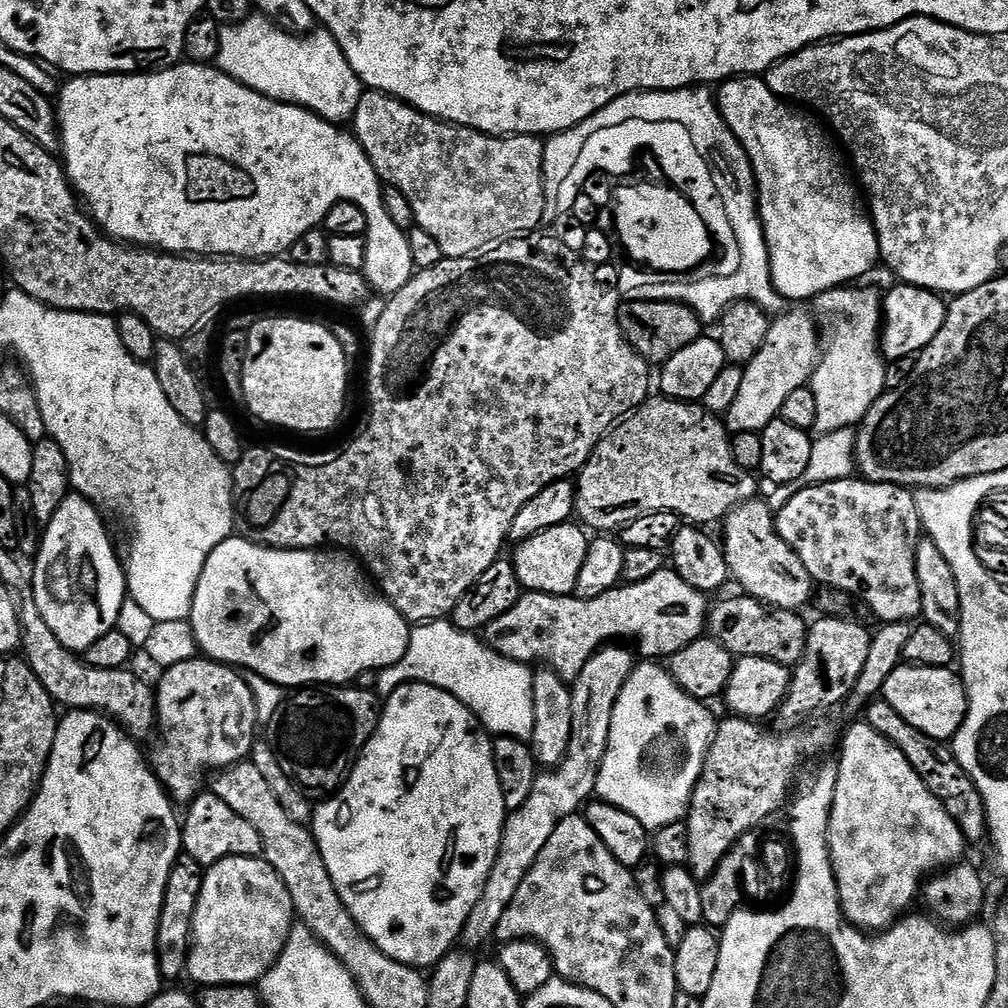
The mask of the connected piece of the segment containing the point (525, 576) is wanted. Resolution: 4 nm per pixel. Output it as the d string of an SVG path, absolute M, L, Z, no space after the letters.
M569 522L550 526L546 530L536 532L534 538L519 541L515 545L516 556L511 557L511 562L516 568L521 589L551 596L573 595L578 586L582 562L586 562L589 539L589 533L579 523Z

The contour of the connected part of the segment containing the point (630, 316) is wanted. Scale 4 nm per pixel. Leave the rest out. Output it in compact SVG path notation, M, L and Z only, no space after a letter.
M625 299L618 310L618 322L626 342L649 365L663 366L670 357L678 354L682 346L690 346L702 334L702 323L698 313L690 305L681 304L678 301L630 301Z

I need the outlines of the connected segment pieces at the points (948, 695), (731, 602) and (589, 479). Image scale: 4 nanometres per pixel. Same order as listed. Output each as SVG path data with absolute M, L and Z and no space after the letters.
M901 662L886 678L886 686L882 699L890 702L910 726L922 730L932 740L951 741L958 734L962 722L968 713L968 695L964 689L964 681L959 671L952 668L935 668Z
M739 595L711 605L706 625L711 639L717 640L734 658L766 658L785 666L799 664L806 650L809 621L804 621L801 613L791 608L776 608L755 600L753 596Z
M649 398L607 432L578 473L575 515L585 529L612 534L651 512L672 512L696 526L723 521L732 509L757 499L756 476L734 462L725 421L696 402Z

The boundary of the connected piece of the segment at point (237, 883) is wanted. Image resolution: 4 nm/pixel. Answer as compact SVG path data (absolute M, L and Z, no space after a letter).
M231 856L219 860L205 871L202 890L198 894L192 923L192 948L188 952L187 979L192 979L196 986L210 988L223 984L255 985L282 954L293 927L290 890L286 890L282 878L278 878L278 874L263 858Z

